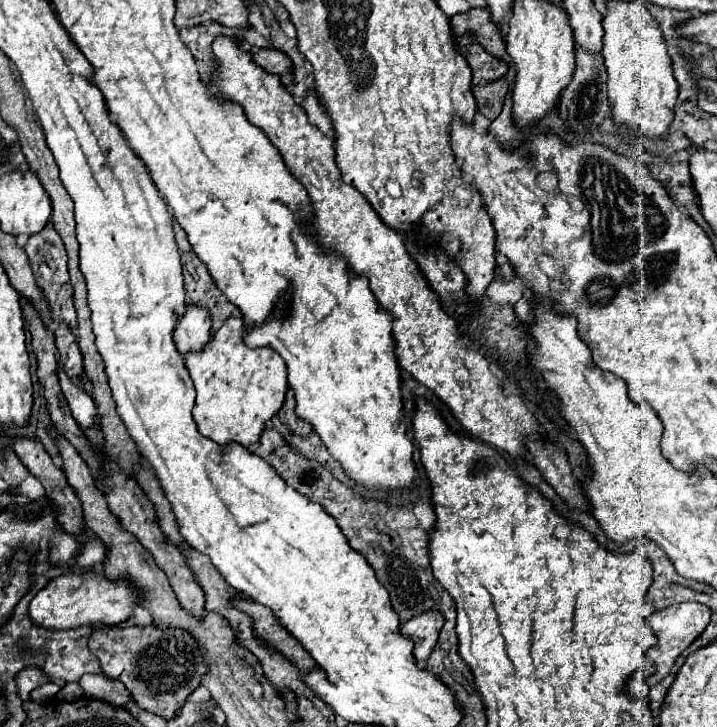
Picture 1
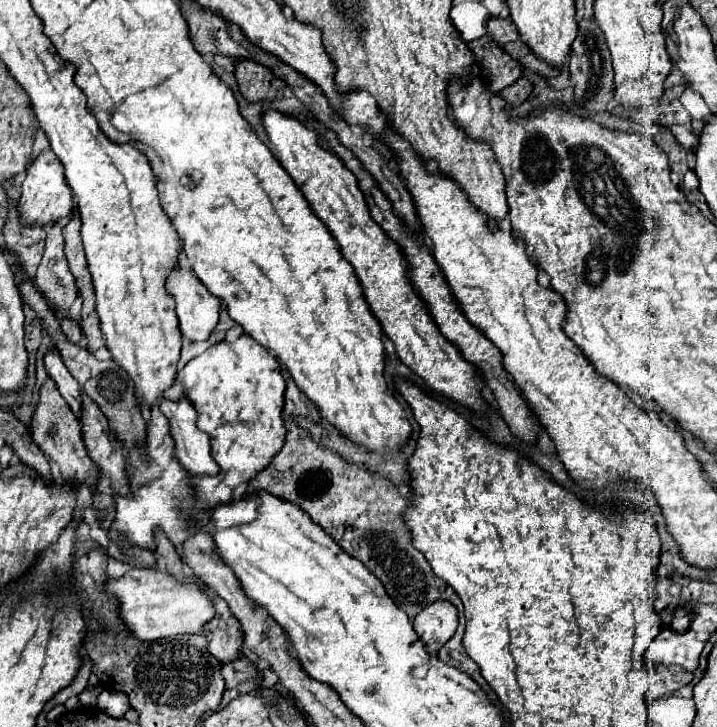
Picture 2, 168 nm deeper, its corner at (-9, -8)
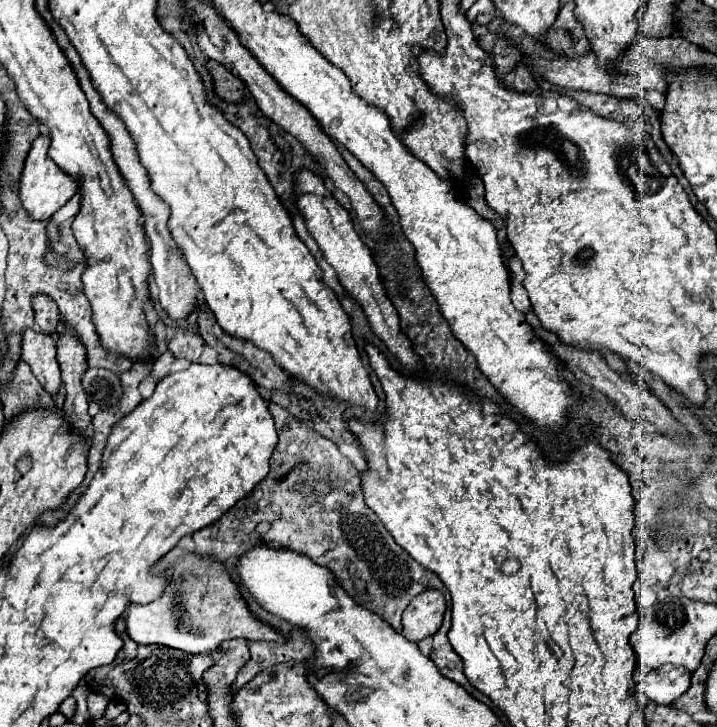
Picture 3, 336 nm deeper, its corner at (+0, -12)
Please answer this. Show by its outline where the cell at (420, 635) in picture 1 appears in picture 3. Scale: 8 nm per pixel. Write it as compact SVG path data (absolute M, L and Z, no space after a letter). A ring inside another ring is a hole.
M426 590L416 596L402 614L402 636L408 642L420 642L434 636L444 622L446 602L438 590Z

